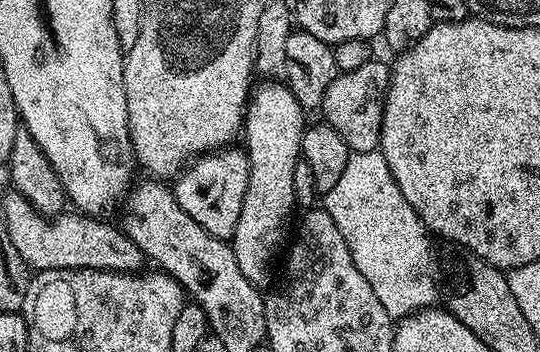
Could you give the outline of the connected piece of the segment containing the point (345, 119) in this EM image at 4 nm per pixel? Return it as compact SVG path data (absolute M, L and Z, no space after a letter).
M373 58L358 70L339 72L335 80L329 82L329 90L325 90L321 105L322 119L333 126L333 130L337 130L341 138L345 138L352 152L373 152L378 149L383 121L383 99L387 97L390 81L390 67L386 63L383 65L379 58Z

